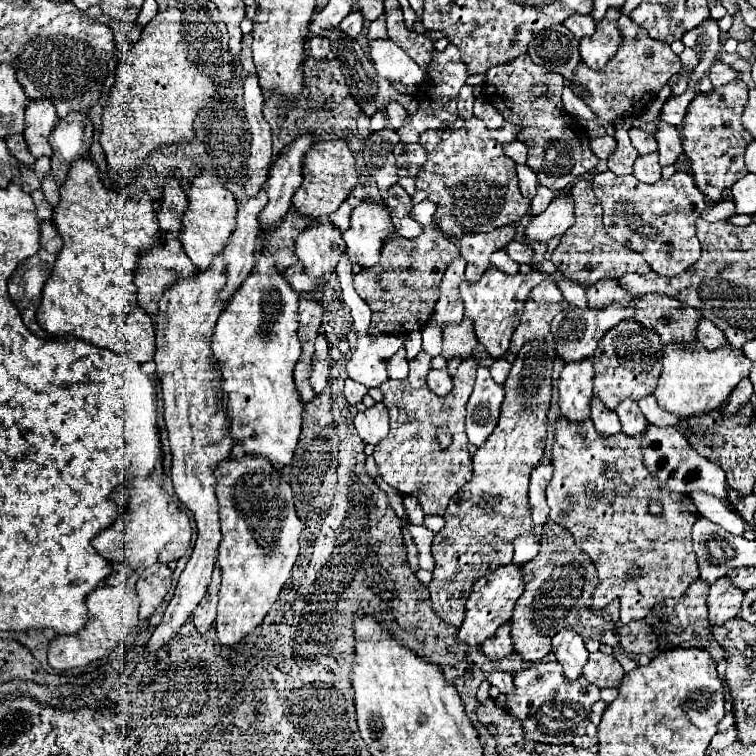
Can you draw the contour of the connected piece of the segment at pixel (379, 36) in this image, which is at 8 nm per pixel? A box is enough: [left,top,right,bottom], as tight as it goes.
[367,16,387,42]

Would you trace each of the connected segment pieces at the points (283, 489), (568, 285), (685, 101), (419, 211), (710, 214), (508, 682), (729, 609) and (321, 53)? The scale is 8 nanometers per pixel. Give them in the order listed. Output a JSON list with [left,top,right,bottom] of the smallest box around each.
[[215,456,305,648],[559,282,587,308],[661,88,695,128],[411,200,439,228],[701,200,735,222],[487,672,515,694],[707,578,743,626],[309,36,331,60]]

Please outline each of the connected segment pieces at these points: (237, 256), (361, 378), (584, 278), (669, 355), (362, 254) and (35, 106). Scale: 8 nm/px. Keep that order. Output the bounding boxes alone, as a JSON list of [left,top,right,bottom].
[[219,190,267,302],[347,332,403,388],[551,180,651,284],[653,340,751,418],[342,200,393,268],[25,100,59,158]]

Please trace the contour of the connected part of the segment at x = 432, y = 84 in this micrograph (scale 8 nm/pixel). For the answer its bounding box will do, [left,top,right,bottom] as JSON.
[397,44,467,144]

